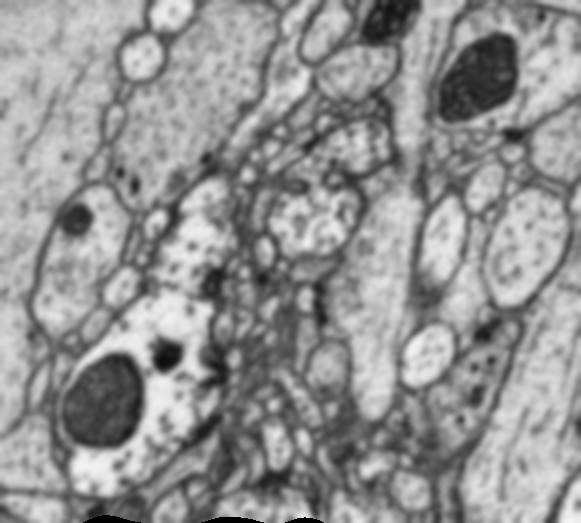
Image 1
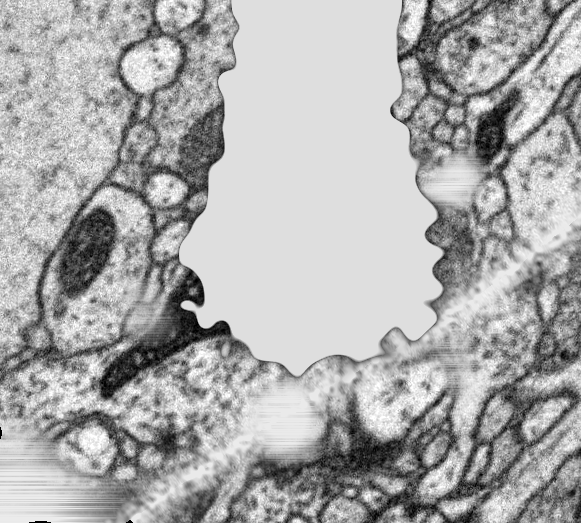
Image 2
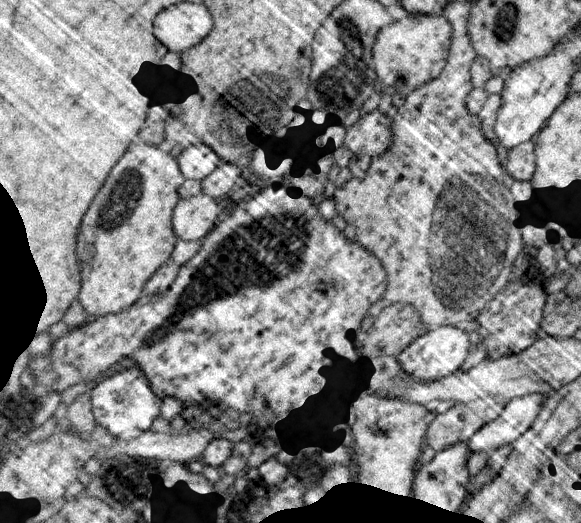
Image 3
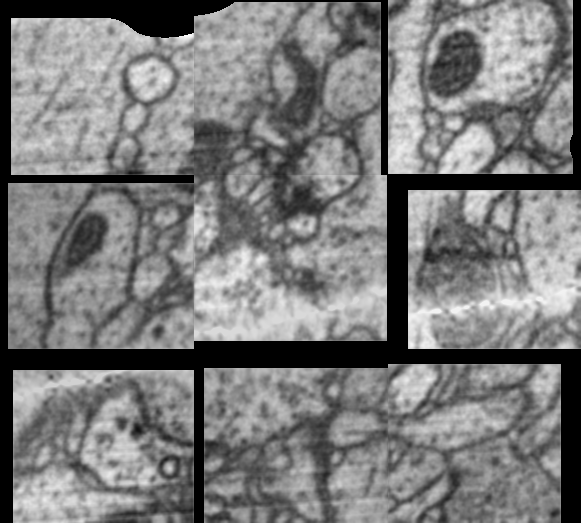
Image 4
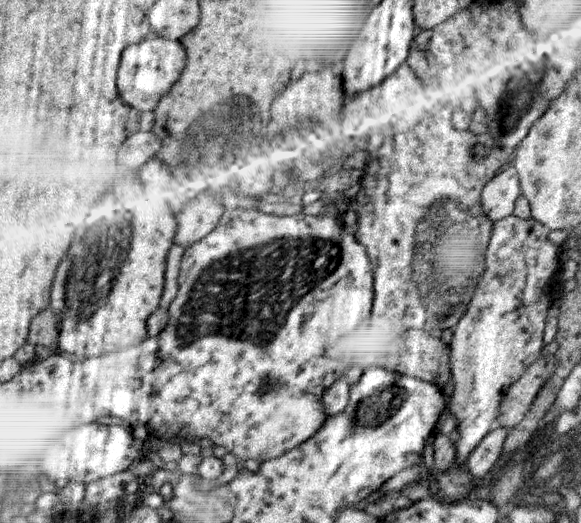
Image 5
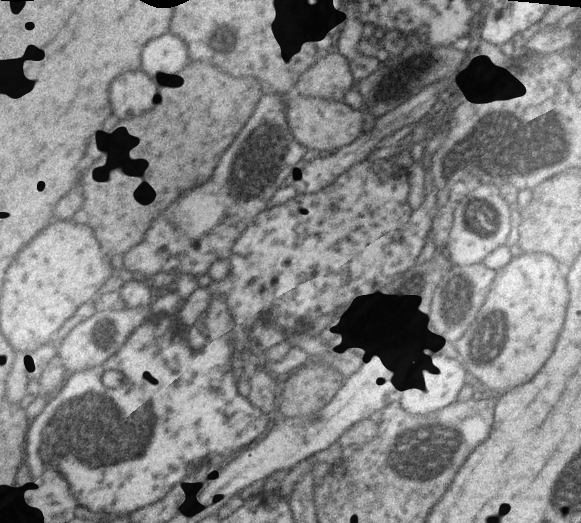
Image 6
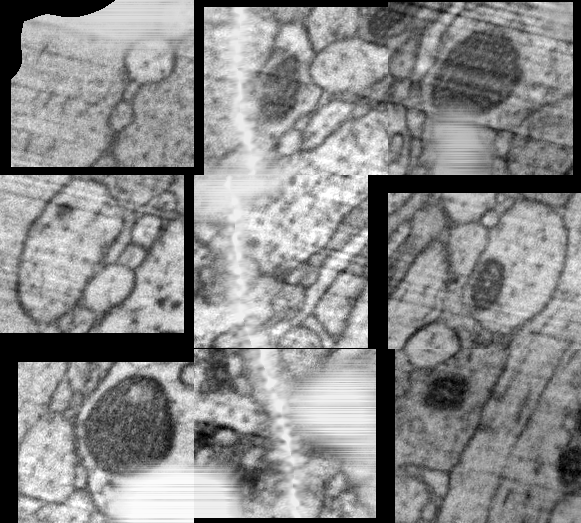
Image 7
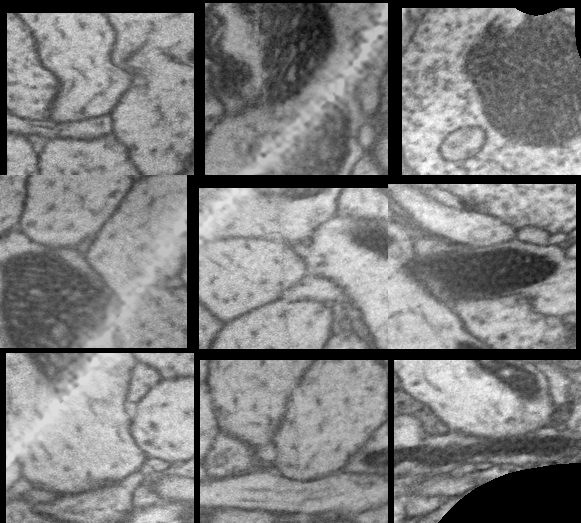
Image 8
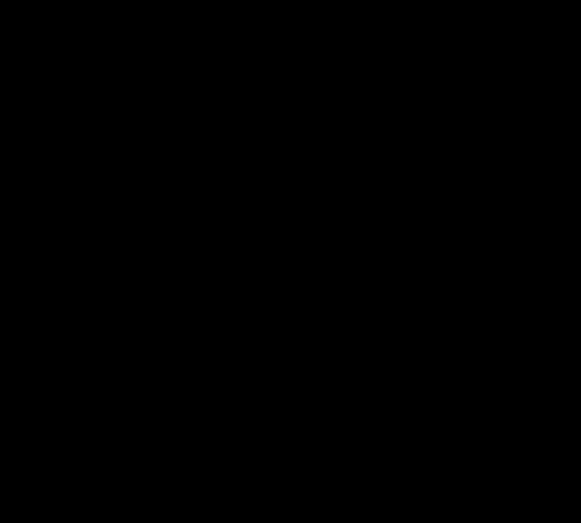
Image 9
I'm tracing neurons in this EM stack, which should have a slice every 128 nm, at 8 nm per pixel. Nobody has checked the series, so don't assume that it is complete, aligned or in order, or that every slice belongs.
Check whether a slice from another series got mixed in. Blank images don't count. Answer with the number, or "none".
8

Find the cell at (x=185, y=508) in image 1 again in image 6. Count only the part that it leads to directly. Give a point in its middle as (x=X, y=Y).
(x=166, y=510)

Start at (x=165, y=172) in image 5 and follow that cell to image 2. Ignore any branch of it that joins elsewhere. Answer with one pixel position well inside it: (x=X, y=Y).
(x=166, y=189)

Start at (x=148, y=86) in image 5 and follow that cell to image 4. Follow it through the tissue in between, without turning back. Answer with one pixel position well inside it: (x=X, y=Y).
(x=151, y=79)

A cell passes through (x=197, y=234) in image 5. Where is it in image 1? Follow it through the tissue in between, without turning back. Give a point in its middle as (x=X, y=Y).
(x=128, y=283)

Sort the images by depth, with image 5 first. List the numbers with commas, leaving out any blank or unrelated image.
5, 2, 3, 4, 1, 7, 6

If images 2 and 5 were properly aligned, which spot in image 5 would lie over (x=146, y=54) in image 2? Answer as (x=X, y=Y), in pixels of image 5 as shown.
(x=135, y=62)

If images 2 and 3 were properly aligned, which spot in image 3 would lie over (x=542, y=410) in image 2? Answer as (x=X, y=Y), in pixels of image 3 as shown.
(x=558, y=387)

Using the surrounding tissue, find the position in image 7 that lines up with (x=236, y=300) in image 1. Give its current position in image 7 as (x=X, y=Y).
(x=221, y=308)

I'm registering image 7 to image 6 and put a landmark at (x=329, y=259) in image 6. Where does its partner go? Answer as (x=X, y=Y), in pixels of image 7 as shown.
(x=325, y=189)

